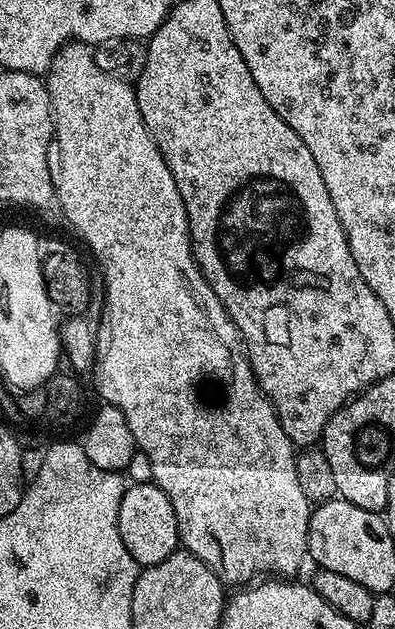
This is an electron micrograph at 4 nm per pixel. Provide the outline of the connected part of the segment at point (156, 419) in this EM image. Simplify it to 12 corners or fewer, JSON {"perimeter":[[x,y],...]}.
{"perimeter":[[44,81],[101,401],[223,583],[312,503],[134,86]]}

